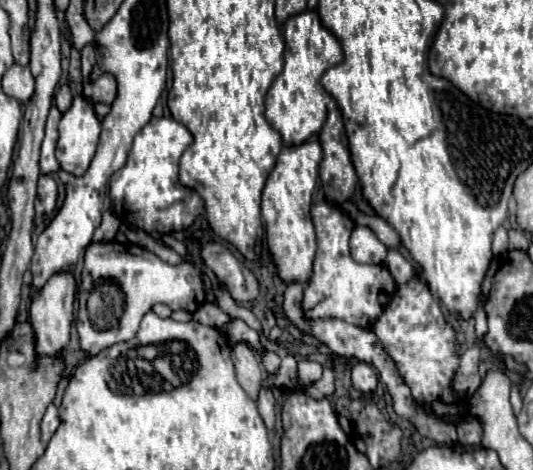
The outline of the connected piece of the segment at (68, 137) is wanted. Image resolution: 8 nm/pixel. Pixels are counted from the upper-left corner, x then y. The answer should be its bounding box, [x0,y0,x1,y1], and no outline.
[56,96,102,176]

